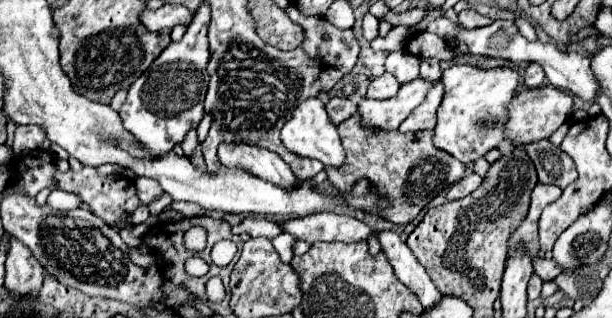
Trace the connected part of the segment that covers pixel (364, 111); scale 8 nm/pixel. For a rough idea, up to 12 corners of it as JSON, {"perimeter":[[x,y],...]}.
{"perimeter":[[425,78],[403,84],[389,100],[363,98],[363,124],[399,128],[439,84]]}

